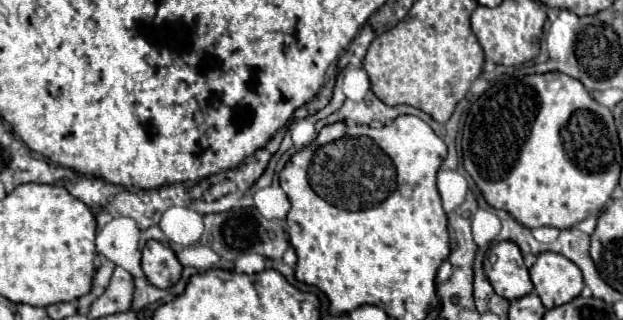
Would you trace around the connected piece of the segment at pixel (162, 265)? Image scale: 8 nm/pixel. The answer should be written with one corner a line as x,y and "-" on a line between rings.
160,241
146,243
142,251
142,269
146,279
158,289
168,289
182,277
182,265
176,259
176,253

